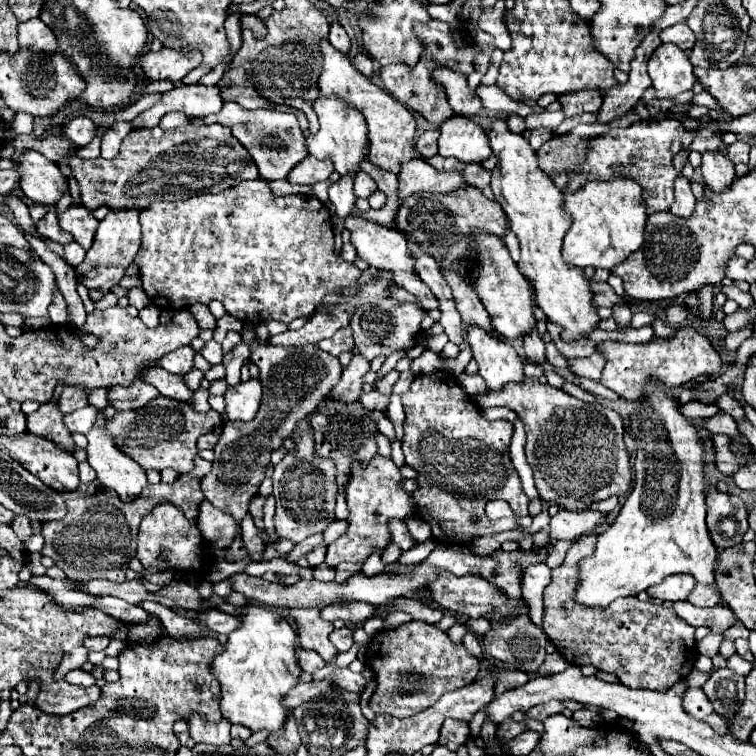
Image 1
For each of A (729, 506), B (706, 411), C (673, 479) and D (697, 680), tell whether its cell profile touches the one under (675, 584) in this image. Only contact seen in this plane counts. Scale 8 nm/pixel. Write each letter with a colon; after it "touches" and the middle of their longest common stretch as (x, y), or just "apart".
A: apart
B: apart
C: touches (674, 574)
D: apart

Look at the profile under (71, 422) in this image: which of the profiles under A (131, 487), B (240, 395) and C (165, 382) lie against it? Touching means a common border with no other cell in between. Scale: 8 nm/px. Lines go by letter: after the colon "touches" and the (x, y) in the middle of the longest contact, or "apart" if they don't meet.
A: touches (93, 423)
B: apart
C: apart

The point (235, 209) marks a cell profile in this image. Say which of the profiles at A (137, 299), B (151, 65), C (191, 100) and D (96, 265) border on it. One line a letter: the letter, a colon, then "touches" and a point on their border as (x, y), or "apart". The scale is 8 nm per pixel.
A: touches (146, 294)
B: apart
C: apart
D: touches (140, 235)

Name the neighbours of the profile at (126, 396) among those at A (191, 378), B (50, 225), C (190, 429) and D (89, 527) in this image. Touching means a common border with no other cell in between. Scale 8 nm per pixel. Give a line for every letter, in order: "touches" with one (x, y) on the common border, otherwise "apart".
A: apart
B: apart
C: touches (141, 407)
D: apart

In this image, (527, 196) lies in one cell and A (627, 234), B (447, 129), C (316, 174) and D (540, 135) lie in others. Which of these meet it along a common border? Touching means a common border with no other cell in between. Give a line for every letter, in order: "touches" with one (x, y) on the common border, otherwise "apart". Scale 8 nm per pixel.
A: touches (565, 235)
B: touches (489, 141)
C: apart
D: touches (528, 141)

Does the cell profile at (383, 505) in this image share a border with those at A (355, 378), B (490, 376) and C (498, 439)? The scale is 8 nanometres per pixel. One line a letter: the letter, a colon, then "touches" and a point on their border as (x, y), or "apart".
A: apart
B: apart
C: touches (412, 504)

